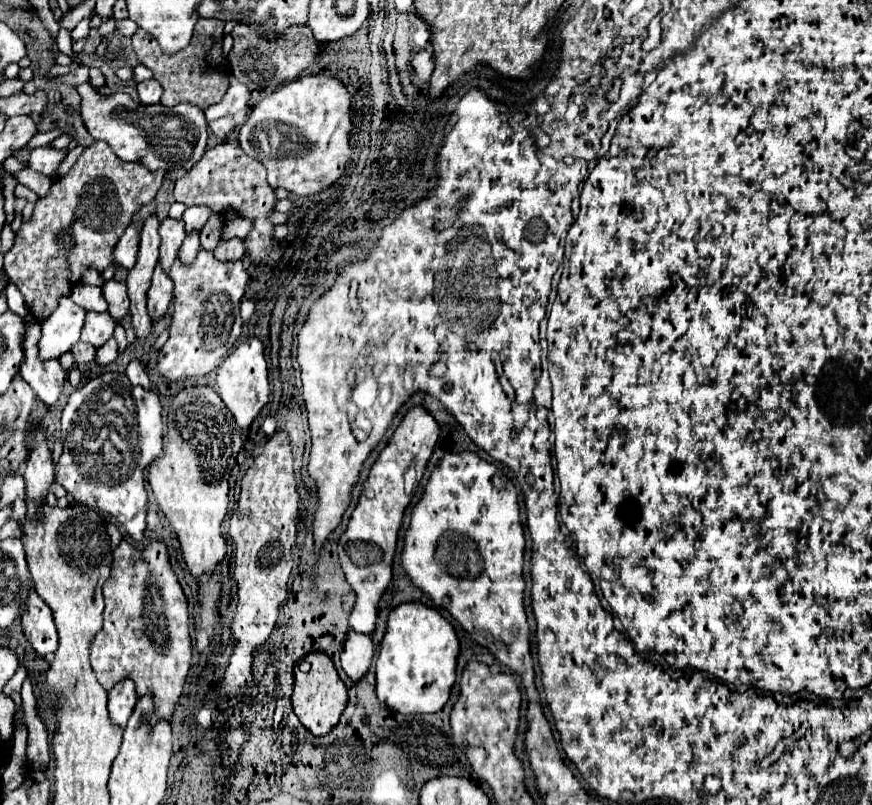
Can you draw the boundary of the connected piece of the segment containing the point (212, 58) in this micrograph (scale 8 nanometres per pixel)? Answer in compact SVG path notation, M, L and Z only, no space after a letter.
M201 17L195 25L193 41L187 45L187 49L173 53L173 55L163 53L161 47L157 45L155 37L147 31L137 31L131 37L131 45L133 45L133 51L139 59L139 63L149 67L155 73L155 79L163 87L161 105L173 107L173 105L179 105L179 103L191 103L191 105L199 105L201 109L207 109L209 105L219 103L223 99L223 93L227 91L225 73L229 71L227 63L221 57L223 27L225 27L223 21Z

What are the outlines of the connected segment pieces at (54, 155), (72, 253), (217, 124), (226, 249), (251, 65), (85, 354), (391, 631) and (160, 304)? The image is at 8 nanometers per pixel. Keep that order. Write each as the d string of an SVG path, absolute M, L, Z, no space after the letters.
M43 145L43 147L35 147L31 151L31 157L29 157L29 165L31 169L47 175L47 177L53 177L59 163L67 157L67 151L57 151L53 149L51 145Z
M95 141L89 145L79 161L67 171L67 175L53 181L49 193L35 203L31 219L21 223L19 231L15 233L15 245L5 255L3 263L3 269L9 275L9 283L19 287L25 297L25 305L37 323L43 323L57 309L59 297L71 293L73 285L81 281L81 275L87 269L103 273L113 263L113 249L131 223L131 215L155 199L161 181L163 171L151 173L143 169L143 165L119 161L119 157L105 141Z
M223 117L223 119L217 119L217 121L211 121L209 123L209 129L217 135L217 137L227 137L227 133L235 127L235 121L233 117Z
M231 239L231 241L223 241L215 247L213 251L217 261L239 261L245 257L245 249L243 249L243 241L241 239Z
M235 25L231 35L233 35L233 49L229 53L229 65L233 69L233 75L239 81L243 81L251 91L261 87L267 93L271 93L275 87L299 77L305 69L315 67L317 57L321 53L321 47L313 39L309 27L295 27L291 29L291 33L283 33L283 37L271 43L259 37L253 29L247 29L247 25Z
M79 341L71 351L73 351L73 355L75 355L75 363L77 363L77 365L81 365L81 363L91 363L91 361L95 359L95 353L97 353L97 349L95 349L93 345L87 345L87 343L83 343L83 341Z
M401 603L389 613L387 631L381 641L381 651L377 657L377 697L381 703L391 707L397 713L437 713L445 707L451 697L455 679L457 679L457 657L459 657L459 639L453 625L439 615L433 607L425 603Z
M159 265L153 271L153 279L151 279L151 289L147 293L147 309L151 313L151 319L157 323L165 313L167 307L173 299L173 285L169 275L165 275Z

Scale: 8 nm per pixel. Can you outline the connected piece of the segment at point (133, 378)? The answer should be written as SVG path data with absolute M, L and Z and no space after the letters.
M131 361L129 363L129 367L127 367L127 373L125 373L127 377L129 377L129 381L131 381L131 385L135 387L135 385L139 385L139 387L143 387L143 389L151 389L151 381L149 381L149 375L147 375L147 371L145 371L145 367L139 363L139 361Z

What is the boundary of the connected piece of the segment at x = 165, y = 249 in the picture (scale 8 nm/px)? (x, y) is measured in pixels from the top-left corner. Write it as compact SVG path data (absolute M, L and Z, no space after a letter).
M167 217L161 227L159 227L159 235L161 235L161 247L159 247L159 265L165 273L169 273L171 265L177 259L179 247L185 239L183 233L183 221L175 221L171 217Z

